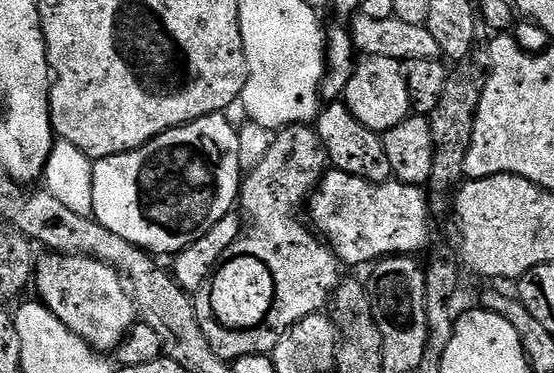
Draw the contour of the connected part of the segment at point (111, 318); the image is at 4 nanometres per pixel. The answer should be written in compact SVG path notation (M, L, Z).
M61 253L43 256L47 257L40 256L34 269L33 289L39 292L38 300L92 349L110 354L137 321L135 298L125 288L119 270L95 257Z

